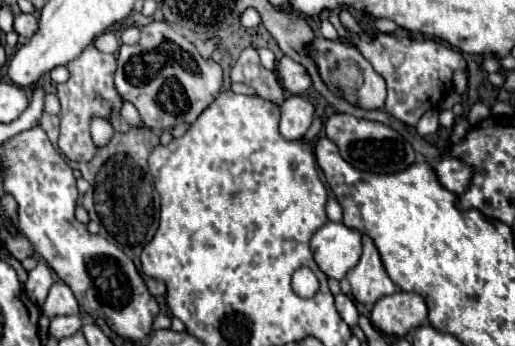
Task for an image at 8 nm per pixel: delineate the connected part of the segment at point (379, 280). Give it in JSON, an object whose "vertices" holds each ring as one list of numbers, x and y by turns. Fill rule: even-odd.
{"vertices":[[363,235,363,255,359,263,353,269,349,269,347,279,351,283,351,293,355,301,363,305,373,305,381,297,397,291,397,285,389,279,381,263,377,247,367,235]]}

